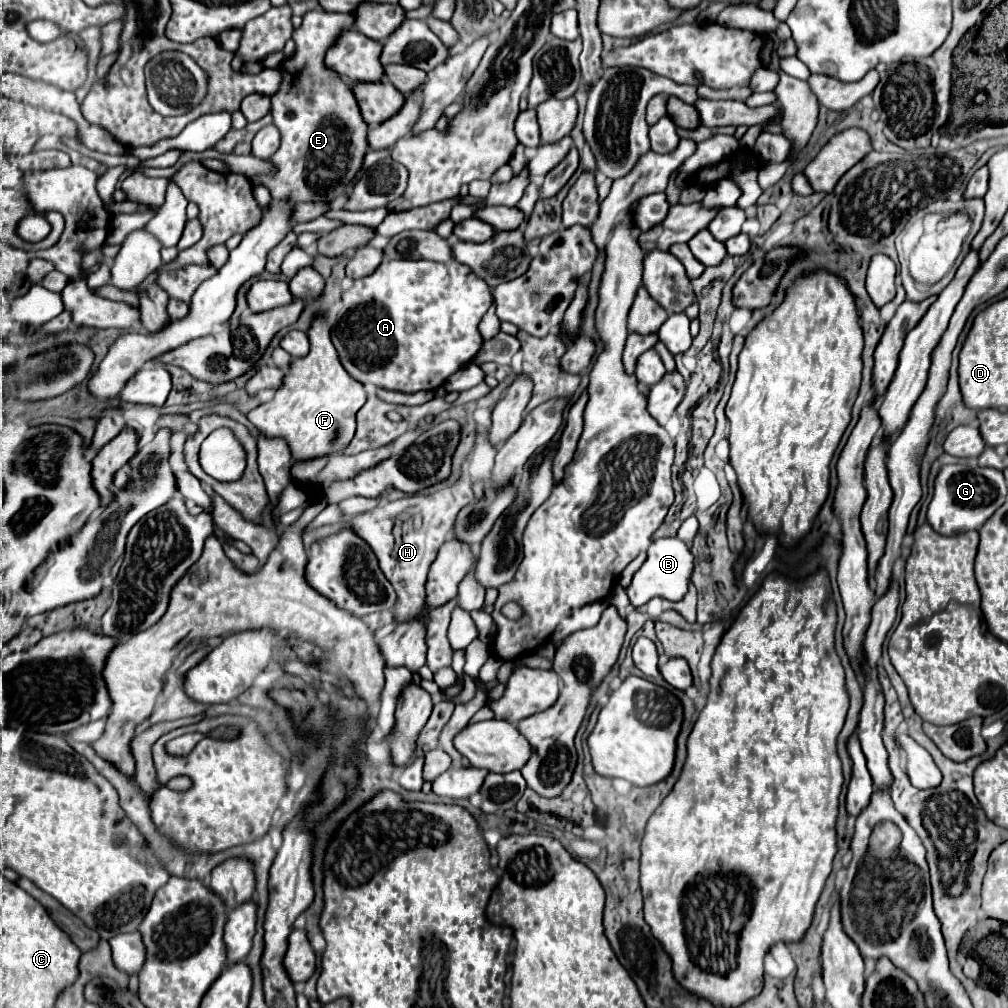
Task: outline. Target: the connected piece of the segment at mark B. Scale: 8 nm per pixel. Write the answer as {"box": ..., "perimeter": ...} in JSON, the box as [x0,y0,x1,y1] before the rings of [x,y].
{"box":[626,538,694,608],"perimeter":[[[678,538],[654,540],[648,548],[646,562],[634,574],[632,584],[626,590],[632,608],[640,608],[656,596],[664,598],[664,600],[670,600],[670,602],[680,602],[688,592],[692,572],[694,572],[694,556],[692,556],[692,552],[688,550],[688,546],[684,542],[680,542]]]}

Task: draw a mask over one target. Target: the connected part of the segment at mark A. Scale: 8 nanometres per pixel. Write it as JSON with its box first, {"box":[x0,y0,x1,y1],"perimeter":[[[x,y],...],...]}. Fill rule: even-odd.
{"box":[332,260,492,394],"perimeter":[[[384,260],[370,276],[354,280],[354,286],[348,292],[344,292],[342,310],[338,312],[338,320],[336,320],[336,326],[332,330],[332,342],[338,350],[342,366],[348,370],[350,376],[354,376],[362,384],[374,384],[374,386],[382,386],[382,388],[388,388],[388,390],[408,392],[408,394],[420,392],[420,390],[436,390],[438,386],[442,386],[442,382],[448,380],[448,376],[452,376],[464,364],[468,364],[478,354],[478,350],[482,348],[484,340],[478,332],[478,322],[482,320],[482,316],[488,312],[490,306],[492,306],[490,288],[482,278],[478,278],[472,272],[470,266],[464,266],[456,260],[450,260],[446,264],[444,262],[432,262],[432,260]]]}

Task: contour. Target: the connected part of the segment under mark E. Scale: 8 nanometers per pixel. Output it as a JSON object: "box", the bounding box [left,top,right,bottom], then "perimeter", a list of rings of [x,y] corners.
{"box":[250,8,368,204],"perimeter":[[[322,8],[308,12],[302,26],[292,34],[296,42],[294,54],[280,64],[282,82],[272,96],[270,112],[282,134],[280,150],[270,156],[276,170],[274,174],[256,174],[250,178],[254,186],[266,186],[274,200],[330,204],[348,196],[352,180],[362,170],[368,152],[368,124],[362,120],[360,106],[348,82],[324,64],[326,48],[334,44],[342,28],[354,28],[350,14],[322,12]]]}

